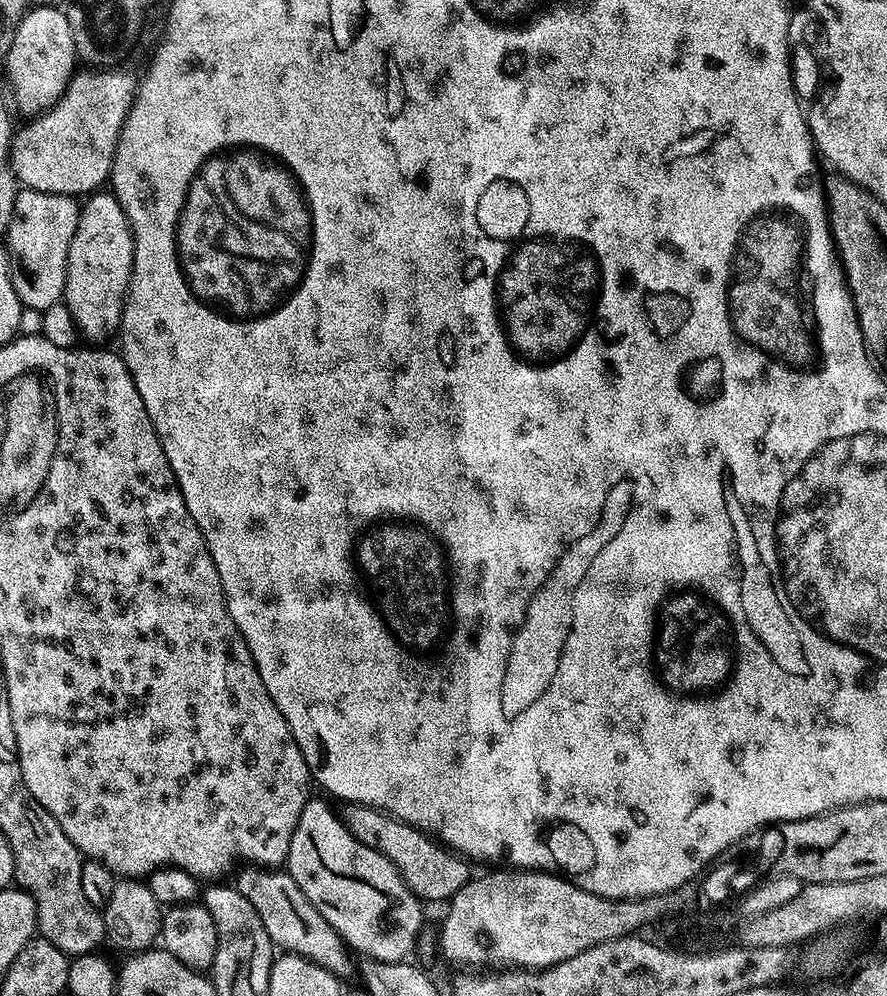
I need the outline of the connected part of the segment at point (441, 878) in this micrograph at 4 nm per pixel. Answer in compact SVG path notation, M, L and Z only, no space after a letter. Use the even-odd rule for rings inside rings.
M345 803L343 808L342 821L350 830L350 834L354 834L354 838L358 838L358 842L362 842L366 846L378 850L378 854L390 858L390 862L394 862L394 866L402 874L408 889L422 902L428 902L428 900L451 901L456 892L462 890L462 886L468 883L470 879L469 861L437 842L429 833L421 832L412 824L398 820L387 812L365 804Z

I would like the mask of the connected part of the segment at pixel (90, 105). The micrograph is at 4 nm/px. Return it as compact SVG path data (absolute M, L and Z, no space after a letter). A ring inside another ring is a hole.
M80 70L73 75L59 103L36 118L41 120L26 125L21 132L19 129L13 135L12 149L8 152L8 163L11 164L12 173L23 187L80 198L103 189L109 183L120 131L132 105L134 80L132 84L131 78L120 75L122 74L120 72L84 71L88 72Z

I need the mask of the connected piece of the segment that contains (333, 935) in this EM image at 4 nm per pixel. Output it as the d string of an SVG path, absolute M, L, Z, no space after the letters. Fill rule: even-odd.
M248 870L245 872L248 873L245 874L240 889L254 904L255 910L258 910L258 915L262 918L262 923L266 926L266 931L277 949L306 958L322 966L337 978L345 978L344 976L351 974L353 953L338 934L338 930L334 930L334 926L330 926L330 922L326 922L326 918L322 918L318 910L314 910L310 898L306 898L306 894L298 890L298 882L294 882L294 878L289 876L287 871Z

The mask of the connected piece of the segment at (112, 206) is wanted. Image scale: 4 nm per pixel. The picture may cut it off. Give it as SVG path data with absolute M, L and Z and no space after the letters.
M100 190L89 195L83 201L78 230L74 234L74 242L70 242L70 254L66 266L66 282L62 302L70 310L76 323L77 333L89 340L89 345L104 346L108 339L115 337L120 330L120 320L124 317L124 301L128 295L128 283L132 280L134 266L134 242L132 241L132 225L128 223L122 206L111 191Z

